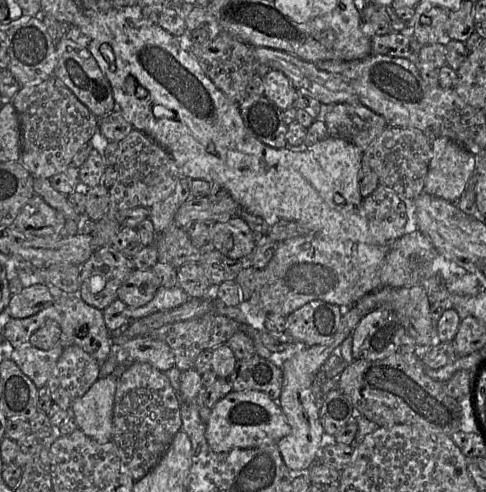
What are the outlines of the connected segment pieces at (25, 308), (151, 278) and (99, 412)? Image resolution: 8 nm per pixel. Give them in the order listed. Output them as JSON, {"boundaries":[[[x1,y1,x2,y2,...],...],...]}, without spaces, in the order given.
{"boundaries":[[[35,283,30,286,24,287,21,290,21,292,17,294,13,294,11,296,11,299,9,301,9,304,6,308,6,317,11,317,11,318,26,318,31,315,36,314,40,310,48,307,51,305,56,298,52,294,50,288,41,283]],[[134,269,117,291,120,299,128,307,141,307,152,300,160,282,151,269]],[[114,375,99,377,90,389,71,406,78,428,86,435,107,442,113,436,114,398,118,378]]]}

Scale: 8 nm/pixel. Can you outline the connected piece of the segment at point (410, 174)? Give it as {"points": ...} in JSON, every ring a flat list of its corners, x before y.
{"points":[[386,126,380,135,363,151,362,162,367,163,378,176,379,185,393,189,400,197,416,199,426,183,432,159,432,146,429,139,418,129]]}

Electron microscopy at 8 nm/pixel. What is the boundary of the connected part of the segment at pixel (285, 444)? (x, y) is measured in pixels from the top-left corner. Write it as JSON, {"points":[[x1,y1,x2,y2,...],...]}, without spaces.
{"points":[[334,339,323,345,307,346,282,365,283,384,279,405,291,427,288,435,277,442,278,449,290,472,307,472,317,462,320,448,327,435,320,419,320,413,314,401,313,380,325,361,334,350]]}

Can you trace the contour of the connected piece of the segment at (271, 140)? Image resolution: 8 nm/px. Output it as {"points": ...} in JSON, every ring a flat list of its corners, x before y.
{"points":[[265,95,246,96,240,103,240,114,251,134,262,143,273,148,288,147,286,133,288,125,280,109]]}

